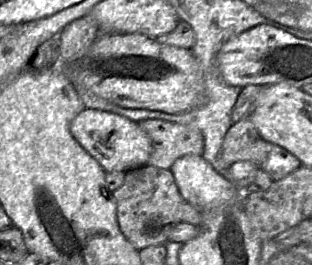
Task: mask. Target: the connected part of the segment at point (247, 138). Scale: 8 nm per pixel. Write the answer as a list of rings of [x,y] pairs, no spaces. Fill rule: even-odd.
[[[245,117],[228,129],[213,168],[217,172],[226,171],[238,161],[250,161],[261,166],[271,145],[260,137],[251,119]]]

